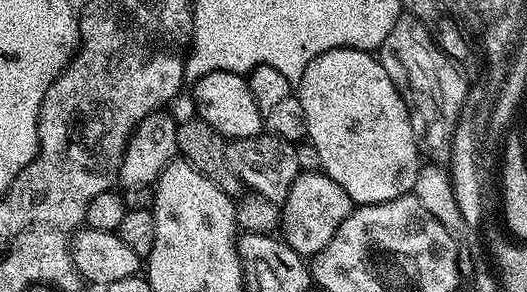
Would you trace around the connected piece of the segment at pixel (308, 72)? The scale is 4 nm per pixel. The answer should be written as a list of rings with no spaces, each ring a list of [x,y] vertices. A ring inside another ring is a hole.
[[[355,48],[328,50],[308,62],[304,74],[296,81],[296,95],[303,107],[305,139],[320,154],[321,171],[340,185],[355,205],[379,204],[413,193],[420,153],[412,134],[410,111],[377,55]]]

